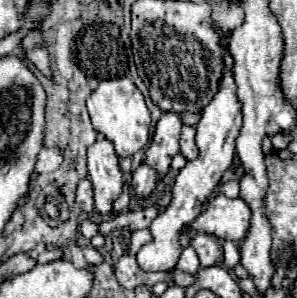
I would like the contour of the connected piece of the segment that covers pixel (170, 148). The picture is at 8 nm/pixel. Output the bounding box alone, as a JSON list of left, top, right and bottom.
[146,112,182,176]

